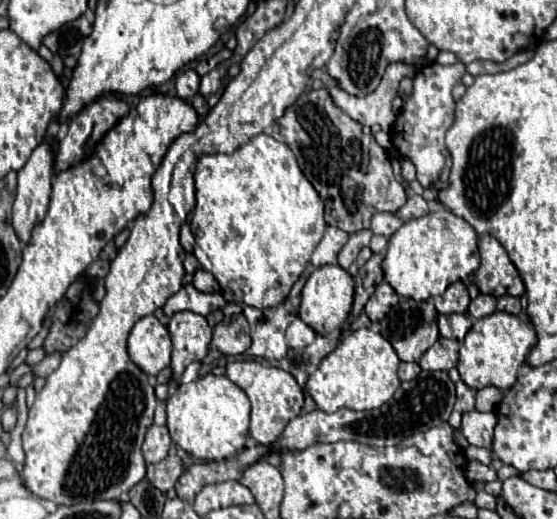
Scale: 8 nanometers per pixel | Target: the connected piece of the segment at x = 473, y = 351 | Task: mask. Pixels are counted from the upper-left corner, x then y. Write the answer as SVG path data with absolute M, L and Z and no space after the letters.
M496 311L478 319L472 329L466 333L466 339L458 355L460 379L474 391L484 387L498 387L506 393L518 377L518 369L526 363L532 347L536 345L536 331L530 325L524 325L516 315Z

